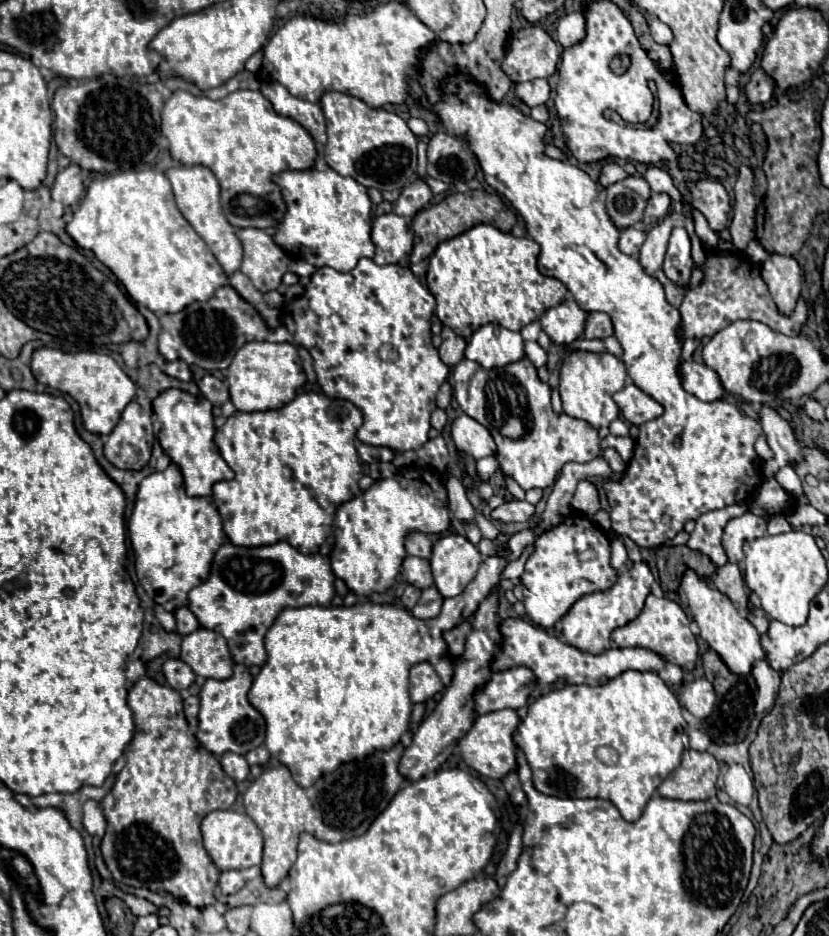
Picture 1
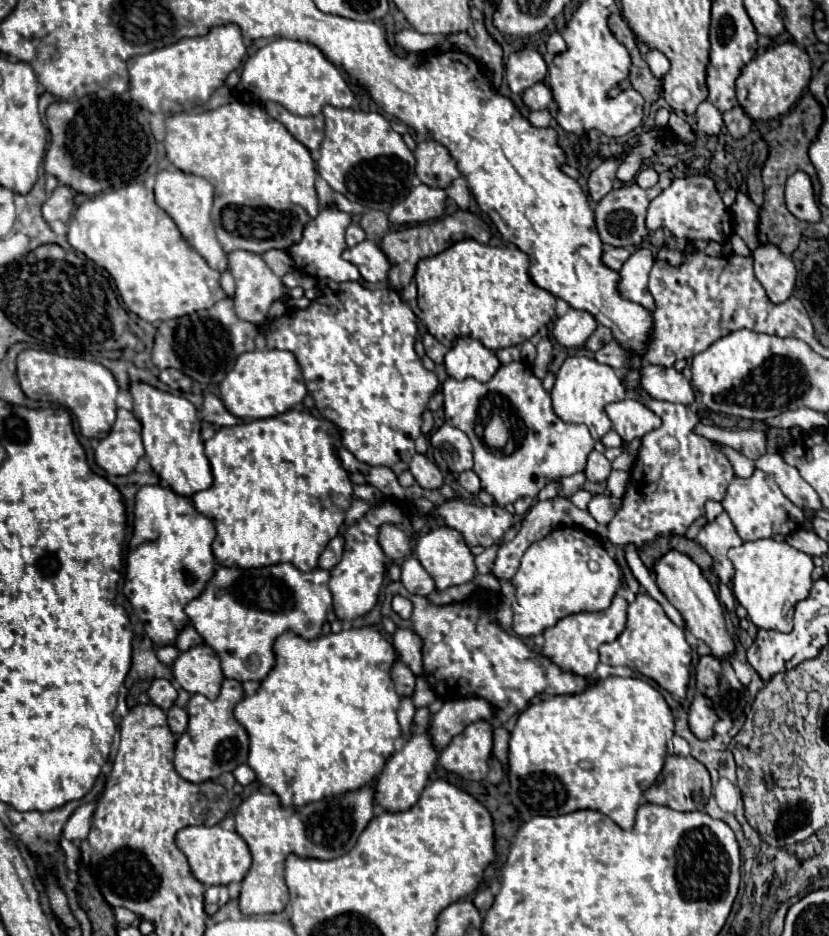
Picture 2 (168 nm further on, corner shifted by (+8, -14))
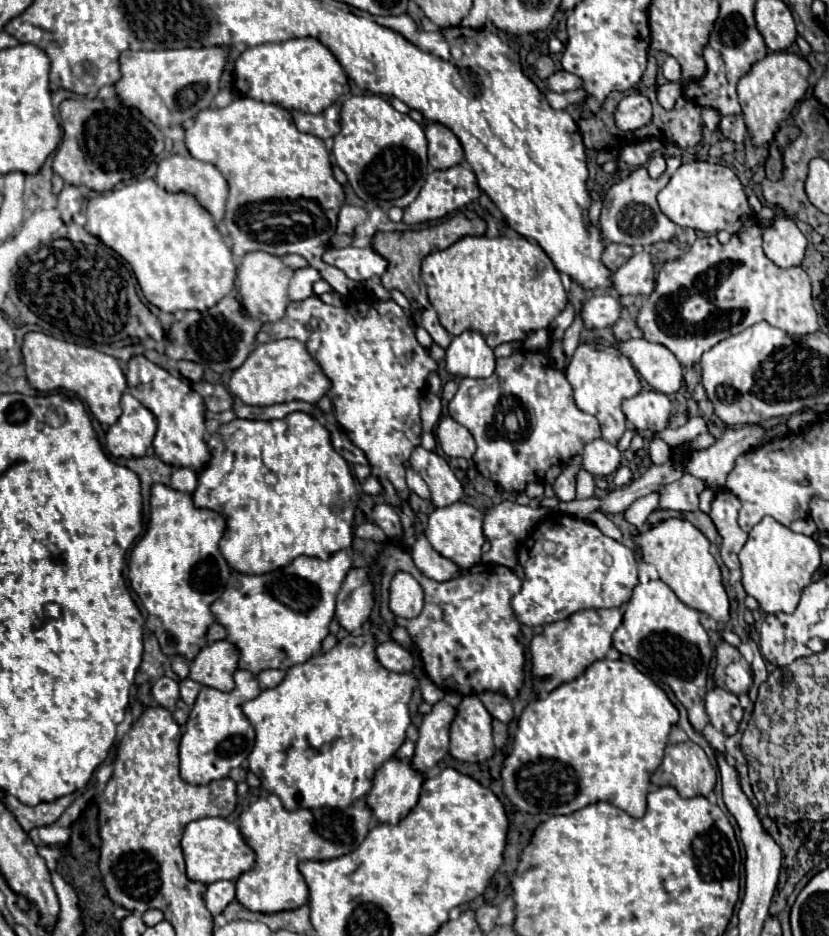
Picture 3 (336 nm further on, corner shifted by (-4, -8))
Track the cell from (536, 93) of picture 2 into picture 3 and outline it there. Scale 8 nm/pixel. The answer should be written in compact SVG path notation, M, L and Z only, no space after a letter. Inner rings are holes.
M558 70L556 74L552 74L548 80L546 80L548 88L552 92L568 92L568 90L576 90L582 86L580 78L576 74L570 74L566 70Z

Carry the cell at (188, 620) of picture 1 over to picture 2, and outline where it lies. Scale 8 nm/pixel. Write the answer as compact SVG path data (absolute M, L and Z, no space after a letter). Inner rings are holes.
M188 624L178 636L176 636L176 640L174 640L174 646L180 650L180 652L184 652L184 650L188 650L188 648L192 648L192 646L198 646L198 644L202 644L202 638L200 638L200 634Z

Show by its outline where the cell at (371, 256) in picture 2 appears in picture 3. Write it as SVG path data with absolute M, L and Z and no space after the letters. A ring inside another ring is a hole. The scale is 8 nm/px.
M328 248L322 260L330 266L342 270L350 280L368 280L372 276L382 276L388 262L376 254L372 248Z

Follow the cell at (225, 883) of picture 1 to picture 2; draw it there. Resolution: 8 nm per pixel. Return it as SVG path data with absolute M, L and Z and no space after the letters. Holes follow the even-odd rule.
M208 886L204 894L204 910L206 914L216 914L230 900L226 886Z

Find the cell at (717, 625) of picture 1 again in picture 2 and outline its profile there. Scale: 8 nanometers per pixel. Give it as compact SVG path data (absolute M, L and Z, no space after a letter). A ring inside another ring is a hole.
M672 550L668 552L666 556L662 556L656 566L656 582L658 582L658 588L664 592L664 596L670 600L670 604L682 614L684 622L686 622L686 628L698 638L702 640L708 648L710 648L710 654L716 656L718 660L724 660L728 658L730 654L736 652L736 644L732 640L732 636L728 634L726 630L726 622L724 622L724 612L722 612L722 606L710 586L710 582L702 576L702 570L684 554Z

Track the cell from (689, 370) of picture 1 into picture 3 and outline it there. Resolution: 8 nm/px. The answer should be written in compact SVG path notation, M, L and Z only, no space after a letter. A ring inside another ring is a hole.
M630 338L630 340L616 340L618 350L632 362L632 366L640 372L640 376L658 392L662 394L674 394L682 386L682 366L676 362L676 356L666 348L656 342L648 342L646 338Z

